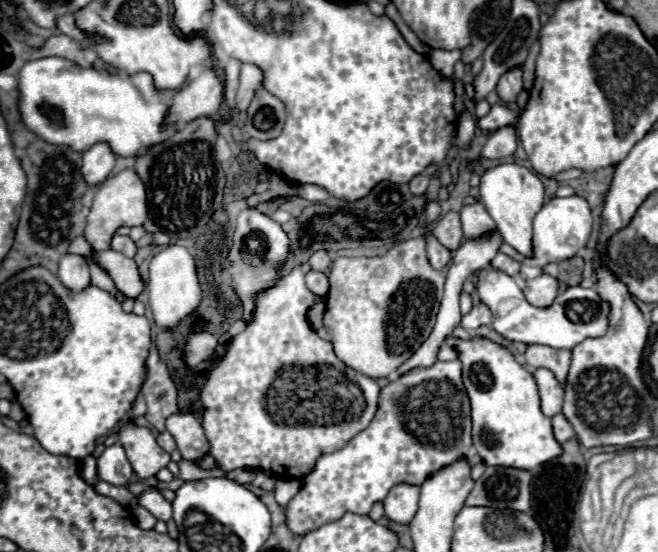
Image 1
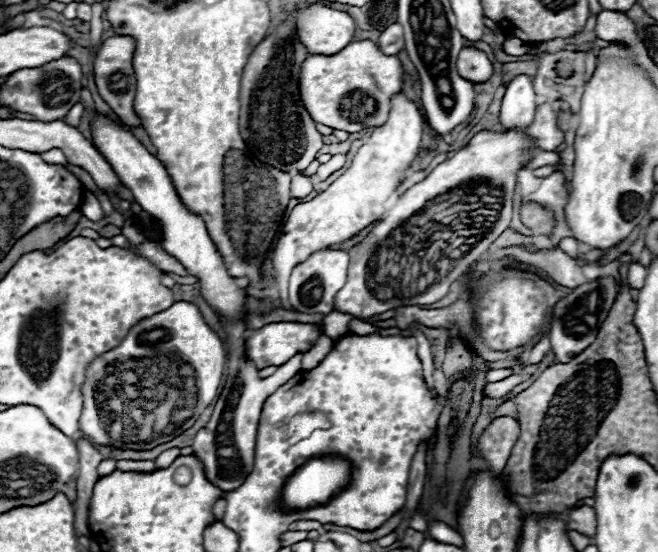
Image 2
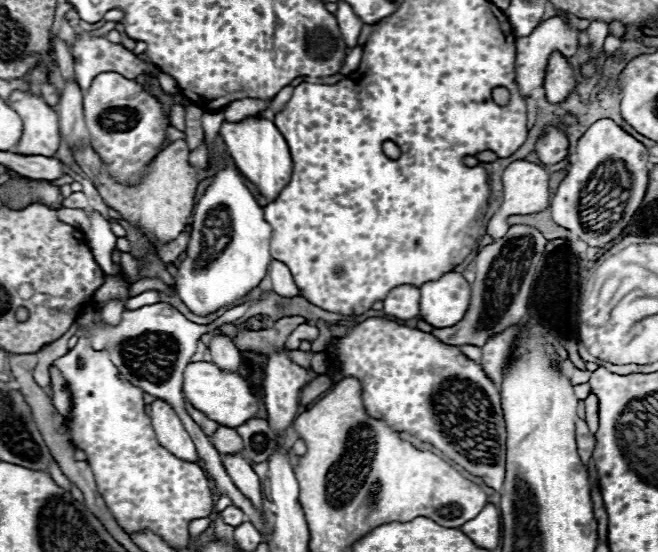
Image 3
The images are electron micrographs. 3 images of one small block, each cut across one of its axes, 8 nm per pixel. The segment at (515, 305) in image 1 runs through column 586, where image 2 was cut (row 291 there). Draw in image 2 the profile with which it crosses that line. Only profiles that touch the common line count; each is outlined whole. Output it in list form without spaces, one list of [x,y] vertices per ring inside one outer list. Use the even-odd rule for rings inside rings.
[[[328,246],[312,252],[304,262],[296,264],[296,268],[290,274],[290,286],[288,286],[288,300],[290,304],[304,314],[330,314],[332,312],[332,302],[338,290],[346,284],[348,276],[348,264],[350,256],[346,250]]]

